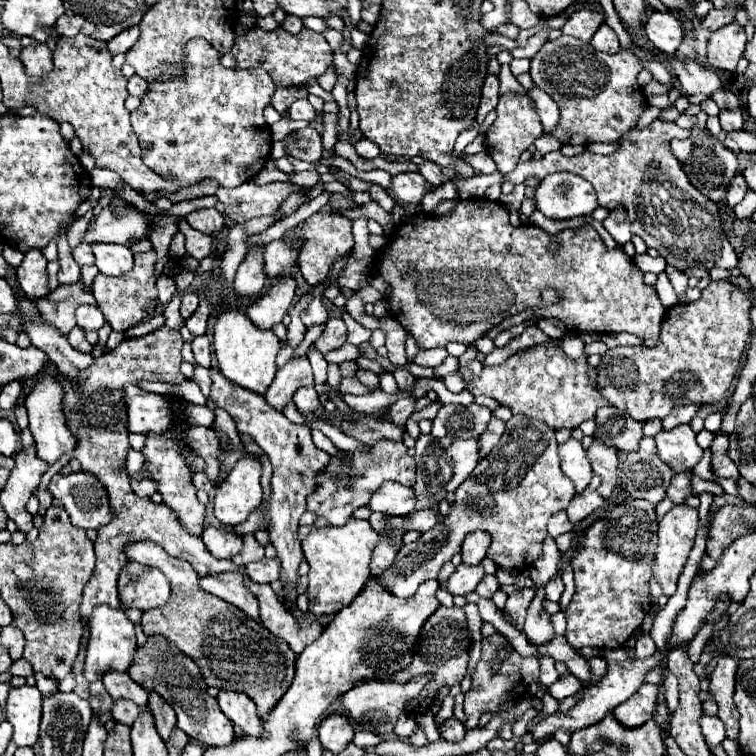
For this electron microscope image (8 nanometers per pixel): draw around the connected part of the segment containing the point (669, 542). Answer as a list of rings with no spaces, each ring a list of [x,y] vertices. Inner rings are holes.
[[[686,504],[674,506],[662,520],[658,530],[658,552],[654,562],[654,576],[666,590],[666,596],[676,592],[676,580],[682,574],[688,554],[694,546],[698,528],[698,510]]]

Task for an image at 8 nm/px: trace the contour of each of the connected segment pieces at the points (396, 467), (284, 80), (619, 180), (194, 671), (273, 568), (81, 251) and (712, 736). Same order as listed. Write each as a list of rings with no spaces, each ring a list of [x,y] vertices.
[[[380,440],[374,446],[366,446],[366,450],[358,452],[342,452],[342,456],[332,456],[332,462],[316,474],[316,490],[308,496],[308,510],[324,516],[332,526],[344,526],[352,512],[360,506],[368,504],[370,494],[374,494],[382,482],[392,480],[402,486],[414,486],[416,480],[416,464],[414,458],[406,452],[402,442]]]
[[[254,26],[246,36],[238,36],[232,50],[228,54],[220,54],[220,60],[228,68],[262,68],[272,76],[276,86],[302,86],[308,78],[318,78],[330,66],[334,66],[332,48],[326,38],[306,28],[292,36],[284,28],[264,32],[262,28]]]
[[[658,118],[646,128],[630,128],[620,138],[620,148],[614,154],[600,156],[582,152],[568,158],[560,152],[550,152],[542,160],[520,162],[512,172],[506,174],[504,180],[522,184],[530,176],[542,180],[554,172],[578,174],[594,186],[598,204],[602,208],[612,212],[614,206],[624,206],[630,216],[632,234],[640,236],[648,248],[658,250],[668,264],[680,270],[732,270],[738,266],[738,256],[722,230],[718,208],[710,198],[690,184],[680,162],[672,154],[670,140],[676,136],[688,136],[688,130]]]
[[[158,634],[148,636],[146,644],[136,648],[128,674],[144,690],[160,694],[174,708],[180,730],[184,730],[190,738],[194,738],[206,746],[228,746],[228,742],[236,740],[232,722],[228,722],[228,718],[220,710],[218,700],[208,694],[208,686],[206,686],[196,662],[192,658],[188,658],[184,652],[180,652],[164,636],[158,636]]]
[[[262,558],[258,562],[250,562],[246,566],[246,576],[256,584],[270,584],[280,578],[280,560],[278,558]]]
[[[78,244],[74,248],[74,260],[84,266],[84,264],[94,264],[94,258],[92,258],[92,250],[88,250],[88,244]]]
[[[702,714],[700,716],[700,728],[702,728],[702,734],[704,734],[708,744],[716,746],[716,744],[722,744],[722,740],[726,738],[724,736],[724,724],[716,716]]]

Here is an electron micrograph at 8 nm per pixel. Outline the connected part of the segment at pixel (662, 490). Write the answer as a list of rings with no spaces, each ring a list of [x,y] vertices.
[[[644,436],[640,440],[640,450],[630,452],[620,466],[620,478],[626,492],[632,498],[644,498],[658,504],[666,498],[674,472],[658,458],[654,438]]]

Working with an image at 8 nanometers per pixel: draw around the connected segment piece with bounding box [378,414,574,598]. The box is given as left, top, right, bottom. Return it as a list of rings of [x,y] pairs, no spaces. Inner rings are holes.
[[[520,414],[512,416],[506,422],[506,432],[502,434],[502,440],[496,446],[496,450],[492,450],[492,454],[488,458],[480,460],[476,470],[458,486],[456,498],[458,498],[456,504],[450,506],[450,516],[446,516],[444,522],[438,522],[432,530],[424,532],[416,542],[404,544],[398,550],[394,562],[384,570],[384,574],[378,576],[378,580],[386,592],[390,592],[398,598],[412,598],[422,582],[436,578],[442,564],[448,562],[456,552],[460,552],[460,544],[462,544],[464,536],[472,530],[490,532],[492,544],[490,544],[488,556],[494,560],[496,568],[516,571],[529,569],[534,560],[538,560],[542,556],[542,542],[548,534],[546,532],[548,518],[554,512],[564,510],[568,506],[568,502],[574,498],[572,480],[566,478],[560,470],[560,458],[556,452],[554,430],[548,430],[548,426],[544,426],[544,422],[536,422],[536,420],[524,418]]]

